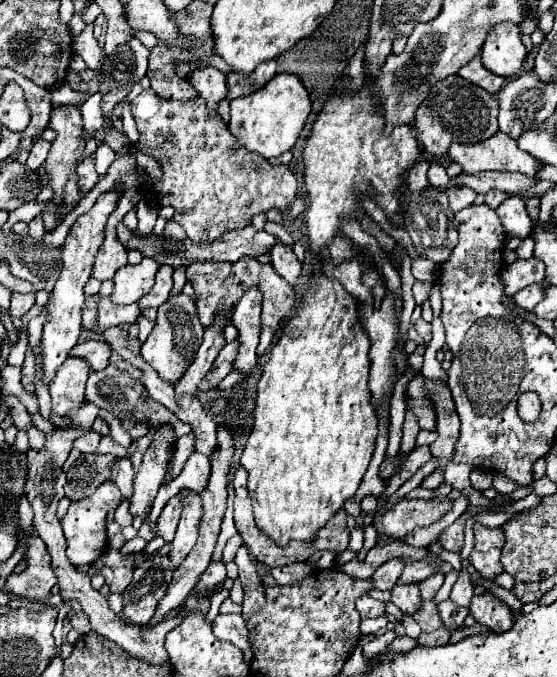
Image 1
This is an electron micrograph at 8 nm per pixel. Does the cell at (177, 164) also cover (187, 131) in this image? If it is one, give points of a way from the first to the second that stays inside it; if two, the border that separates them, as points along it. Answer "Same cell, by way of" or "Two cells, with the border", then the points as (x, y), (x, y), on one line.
Same cell, by way of (183, 146)

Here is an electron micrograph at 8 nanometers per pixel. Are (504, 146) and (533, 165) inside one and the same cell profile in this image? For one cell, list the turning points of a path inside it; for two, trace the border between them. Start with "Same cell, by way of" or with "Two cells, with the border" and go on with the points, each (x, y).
Same cell, by way of (515, 159)

